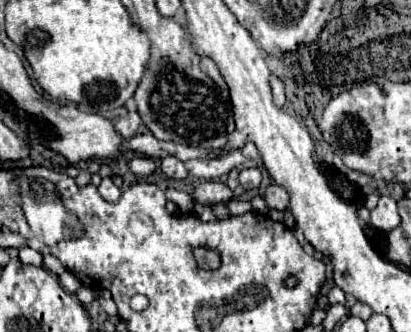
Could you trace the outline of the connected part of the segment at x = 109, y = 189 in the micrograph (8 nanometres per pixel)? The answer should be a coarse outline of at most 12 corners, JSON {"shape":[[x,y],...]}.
{"shape":[[103,177],[99,193],[105,201],[117,201],[121,189],[111,177]]}

